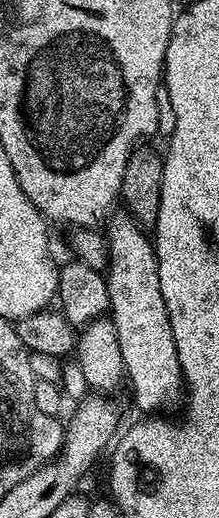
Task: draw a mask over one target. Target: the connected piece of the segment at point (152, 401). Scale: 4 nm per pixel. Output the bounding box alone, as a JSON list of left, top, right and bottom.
[104,214,183,414]

